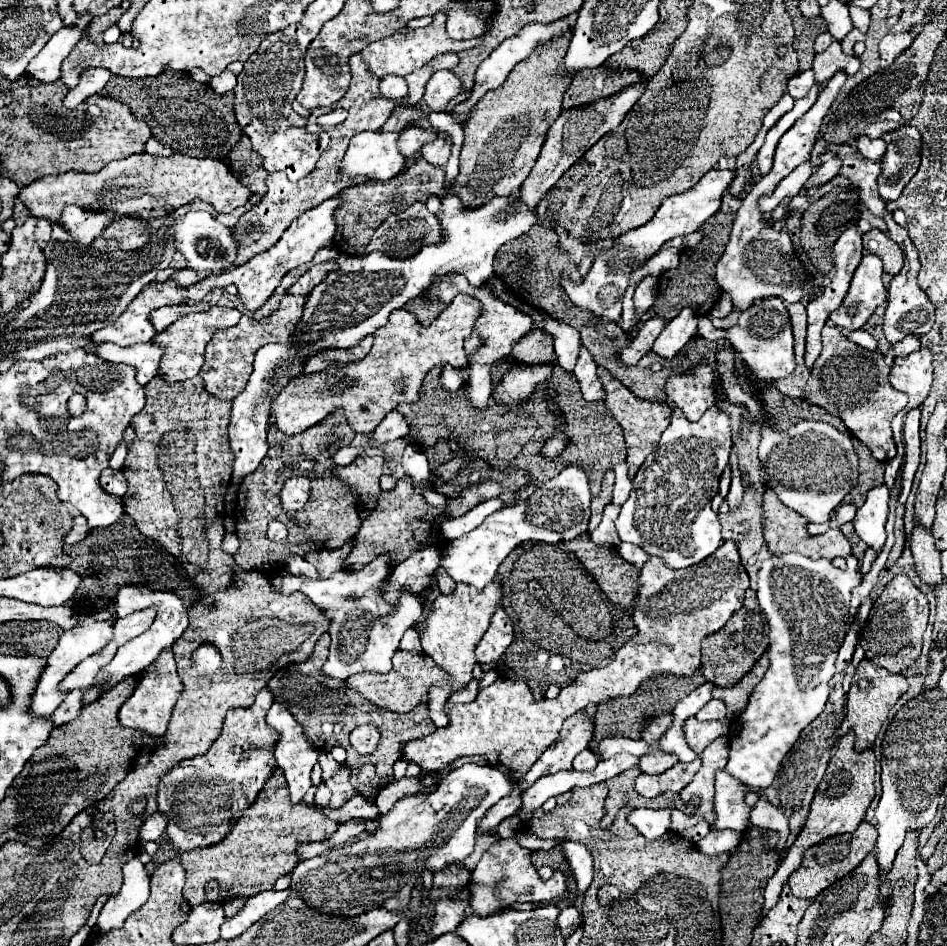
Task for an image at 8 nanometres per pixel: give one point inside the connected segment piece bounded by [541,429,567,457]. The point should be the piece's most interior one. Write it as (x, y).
(554, 446)

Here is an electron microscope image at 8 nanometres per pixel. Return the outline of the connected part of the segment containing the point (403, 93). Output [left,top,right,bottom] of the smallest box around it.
[379,75,407,103]

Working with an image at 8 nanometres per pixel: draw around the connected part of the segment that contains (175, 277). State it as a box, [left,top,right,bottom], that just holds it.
[167,269,211,287]

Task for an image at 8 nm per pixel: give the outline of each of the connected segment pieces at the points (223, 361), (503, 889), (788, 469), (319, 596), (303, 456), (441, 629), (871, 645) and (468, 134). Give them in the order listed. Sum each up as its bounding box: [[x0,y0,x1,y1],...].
[[201,295,305,399],[467,839,565,917],[759,421,857,523],[271,553,437,679],[233,411,361,577],[419,581,501,727],[861,575,929,673],[451,31,571,209]]

